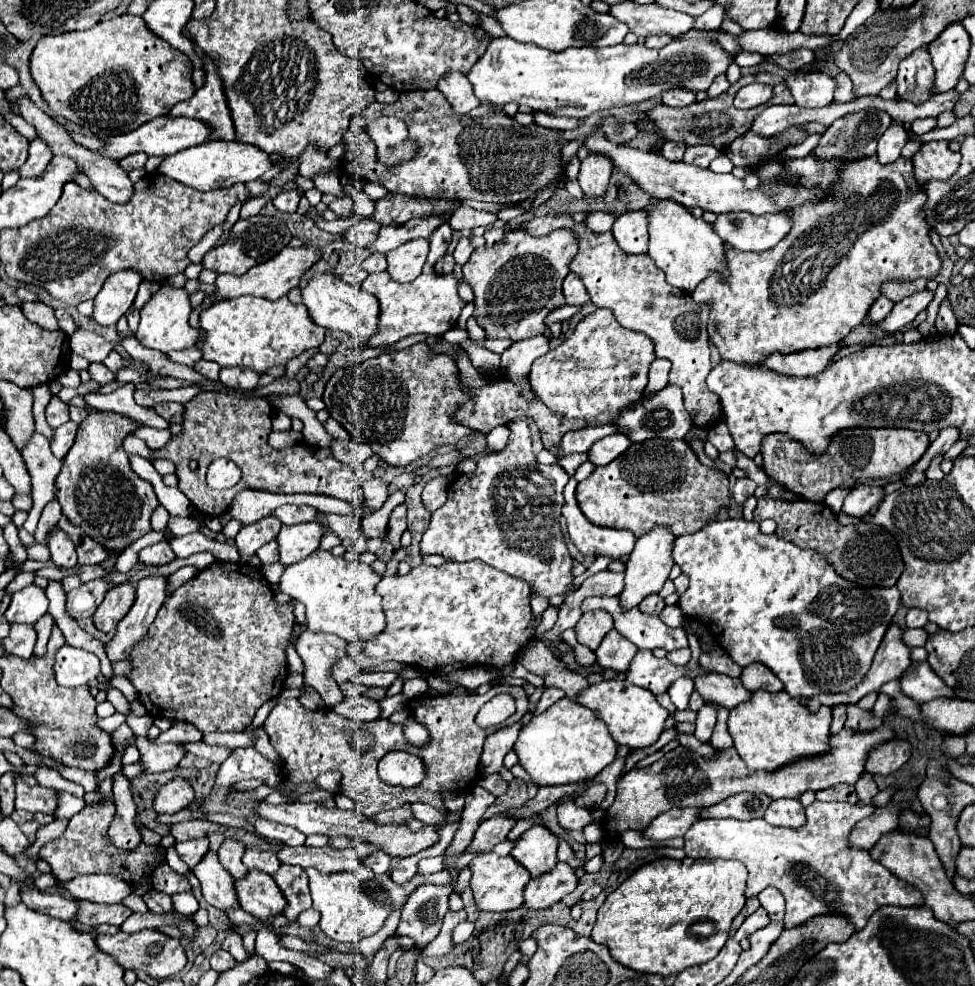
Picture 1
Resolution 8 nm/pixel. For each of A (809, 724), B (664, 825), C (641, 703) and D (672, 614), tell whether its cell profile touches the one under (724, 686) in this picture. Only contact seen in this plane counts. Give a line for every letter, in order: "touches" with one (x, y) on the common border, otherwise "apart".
A: touches (741, 702)
B: apart
C: apart
D: apart

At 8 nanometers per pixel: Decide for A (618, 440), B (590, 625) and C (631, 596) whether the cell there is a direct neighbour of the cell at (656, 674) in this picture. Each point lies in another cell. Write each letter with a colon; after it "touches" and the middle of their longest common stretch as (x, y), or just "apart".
A: apart
B: apart
C: apart

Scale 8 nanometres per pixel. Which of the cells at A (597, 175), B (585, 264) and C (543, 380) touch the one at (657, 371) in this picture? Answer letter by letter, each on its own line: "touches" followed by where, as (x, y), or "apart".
A: apart
B: touches (670, 367)
C: touches (647, 375)

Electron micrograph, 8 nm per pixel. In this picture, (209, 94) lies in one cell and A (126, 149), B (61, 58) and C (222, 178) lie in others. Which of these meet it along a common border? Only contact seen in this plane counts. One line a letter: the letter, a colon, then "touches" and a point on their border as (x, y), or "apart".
A: touches (195, 117)
B: touches (182, 100)
C: touches (225, 140)

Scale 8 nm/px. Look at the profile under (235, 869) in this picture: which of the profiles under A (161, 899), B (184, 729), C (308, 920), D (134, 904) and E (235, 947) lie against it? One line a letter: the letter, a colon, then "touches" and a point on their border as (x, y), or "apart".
A: apart
B: apart
C: apart
D: apart
E: apart

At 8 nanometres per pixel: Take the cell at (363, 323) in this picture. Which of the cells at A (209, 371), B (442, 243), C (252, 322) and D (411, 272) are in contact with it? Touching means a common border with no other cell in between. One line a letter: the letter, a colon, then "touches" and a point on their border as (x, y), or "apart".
A: apart
B: touches (378, 313)
C: touches (311, 318)
D: apart

